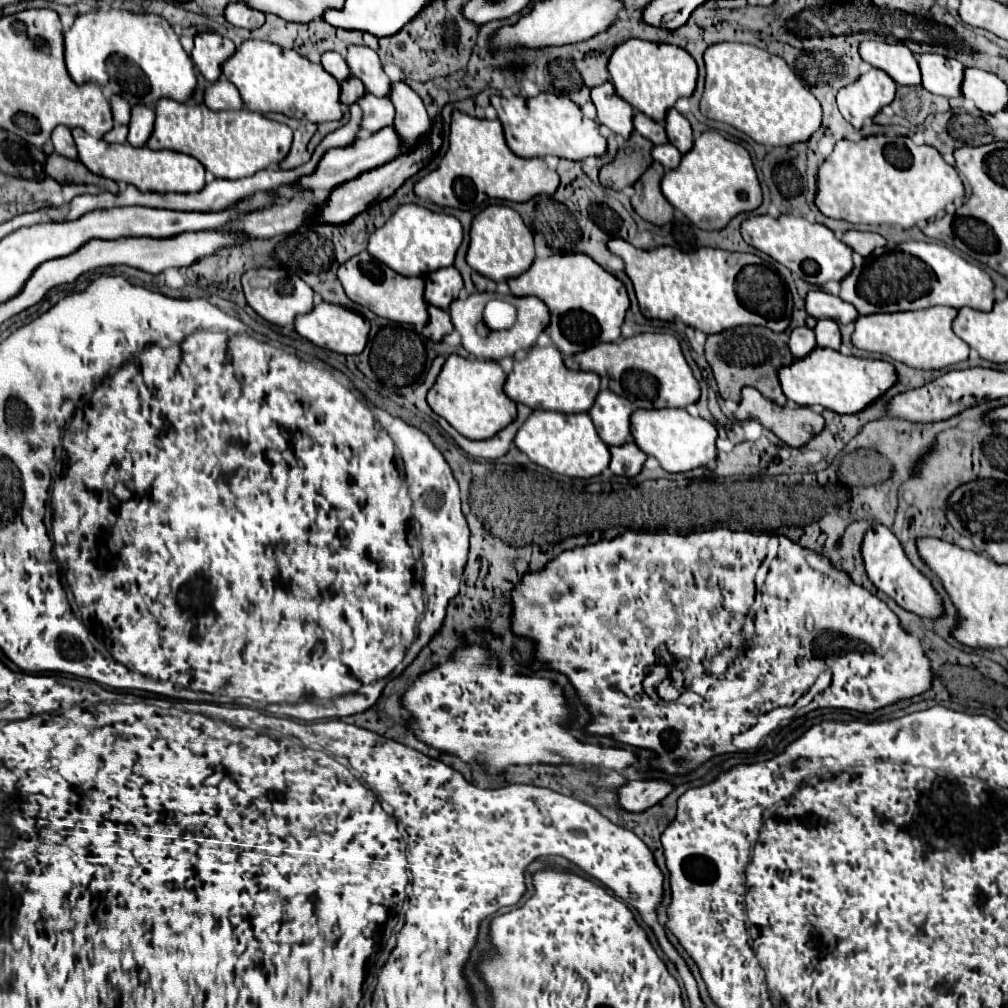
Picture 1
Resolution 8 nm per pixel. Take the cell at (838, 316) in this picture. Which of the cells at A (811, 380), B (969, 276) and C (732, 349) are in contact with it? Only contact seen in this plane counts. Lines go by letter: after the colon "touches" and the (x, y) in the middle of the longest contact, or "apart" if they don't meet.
A: apart
B: touches (849, 302)
C: apart

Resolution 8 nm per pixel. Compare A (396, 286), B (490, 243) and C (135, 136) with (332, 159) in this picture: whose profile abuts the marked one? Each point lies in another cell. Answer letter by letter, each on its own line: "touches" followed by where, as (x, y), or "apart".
A: apart
B: apart
C: apart

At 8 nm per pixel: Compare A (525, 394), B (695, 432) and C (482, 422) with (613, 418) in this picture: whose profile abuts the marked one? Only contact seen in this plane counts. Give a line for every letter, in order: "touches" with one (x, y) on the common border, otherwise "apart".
A: touches (594, 401)
B: touches (630, 424)
C: apart

